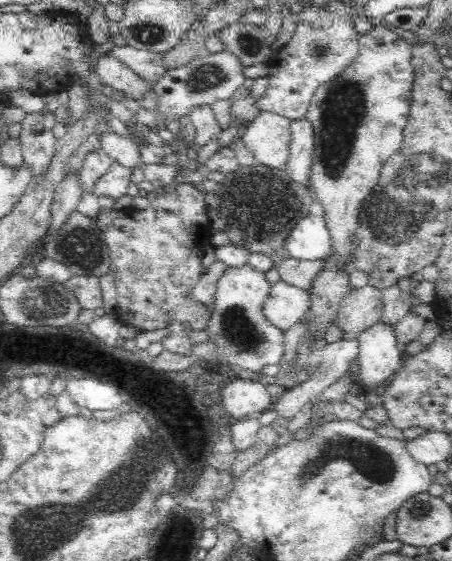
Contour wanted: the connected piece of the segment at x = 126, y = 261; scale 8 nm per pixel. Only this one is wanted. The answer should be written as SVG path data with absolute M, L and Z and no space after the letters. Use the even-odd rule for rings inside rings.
M177 183L173 193L163 192L151 201L145 210L133 206L117 209L99 209L95 217L97 226L105 236L109 246L110 269L116 274L117 305L113 314L125 326L135 326L138 332L148 332L165 328L175 322L191 326L193 330L203 330L209 315L203 302L188 297L193 286L199 281L205 268L201 265L201 256L207 248L207 239L211 234L204 195L193 184Z

